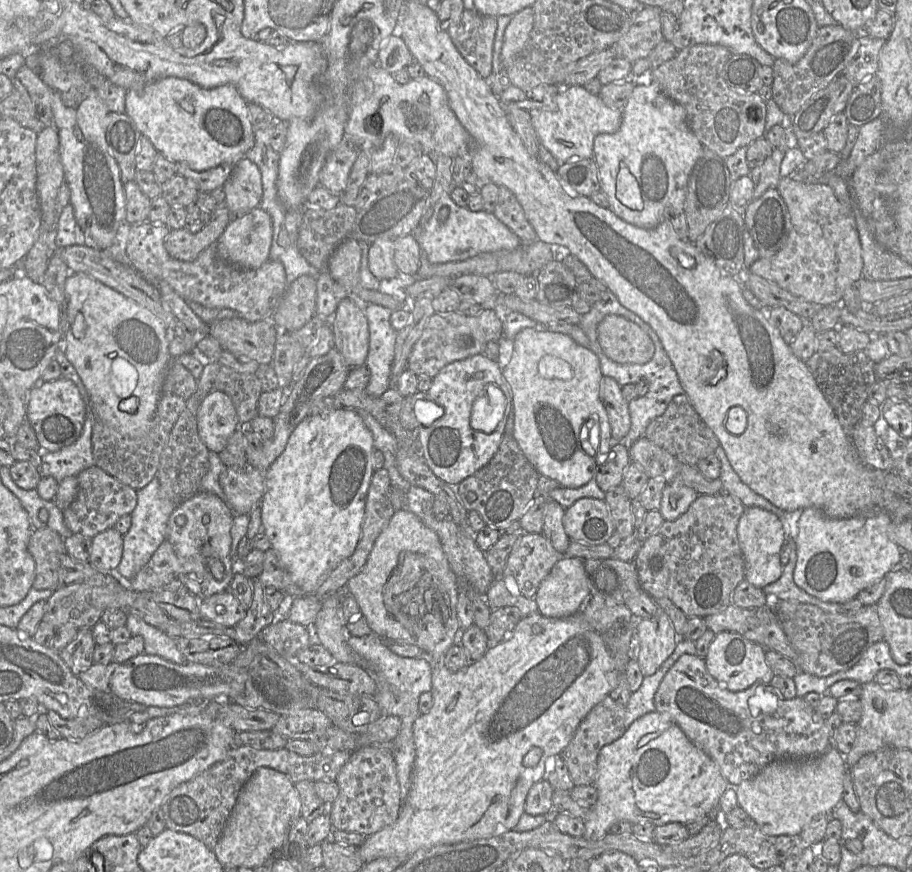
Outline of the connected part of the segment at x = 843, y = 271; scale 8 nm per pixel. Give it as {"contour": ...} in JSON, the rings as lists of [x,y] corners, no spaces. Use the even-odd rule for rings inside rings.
{"contour":[[[781,177],[777,190],[787,205],[791,230],[780,251],[772,257],[757,259],[736,276],[740,277],[742,290],[742,277],[748,270],[808,302],[840,305],[845,290],[862,278],[862,249],[852,211],[840,203],[828,184]]]}

